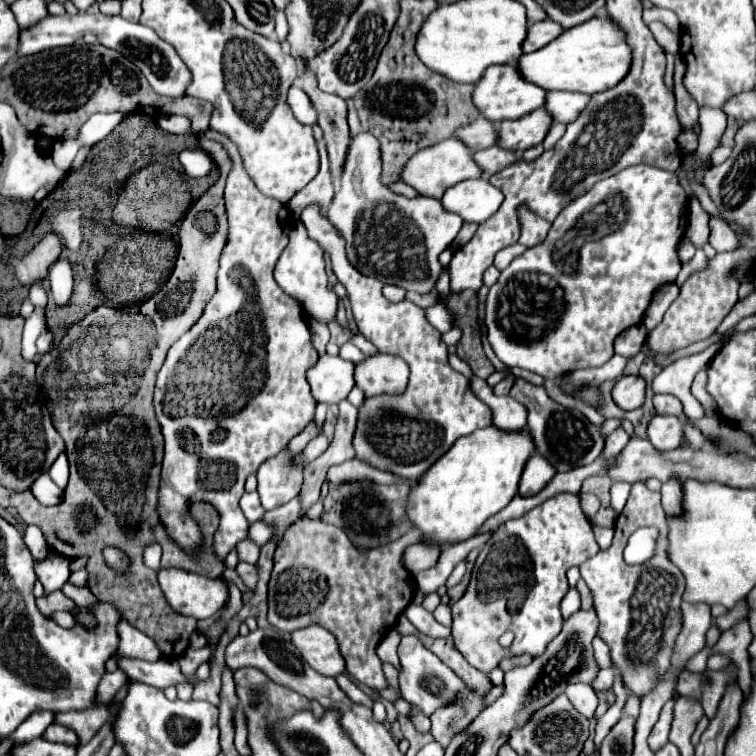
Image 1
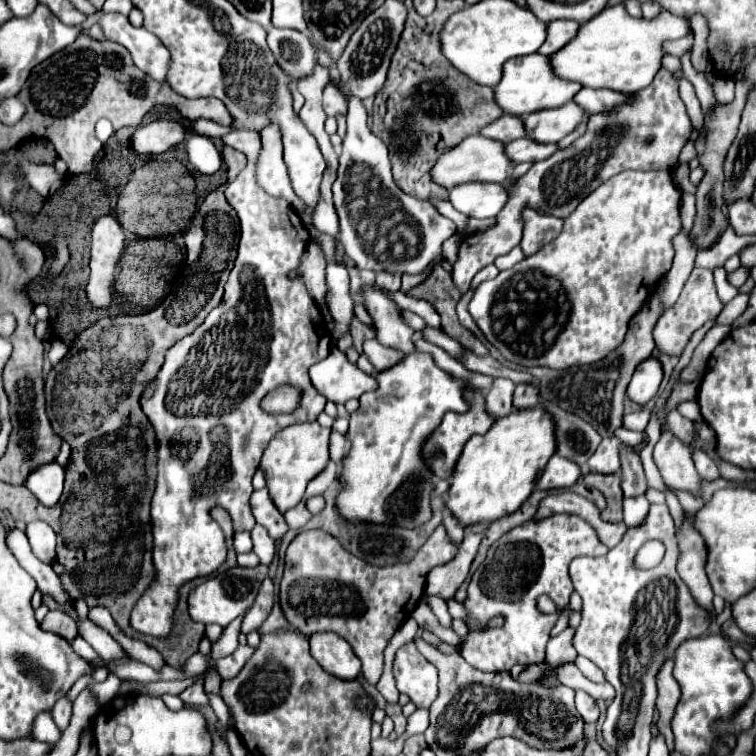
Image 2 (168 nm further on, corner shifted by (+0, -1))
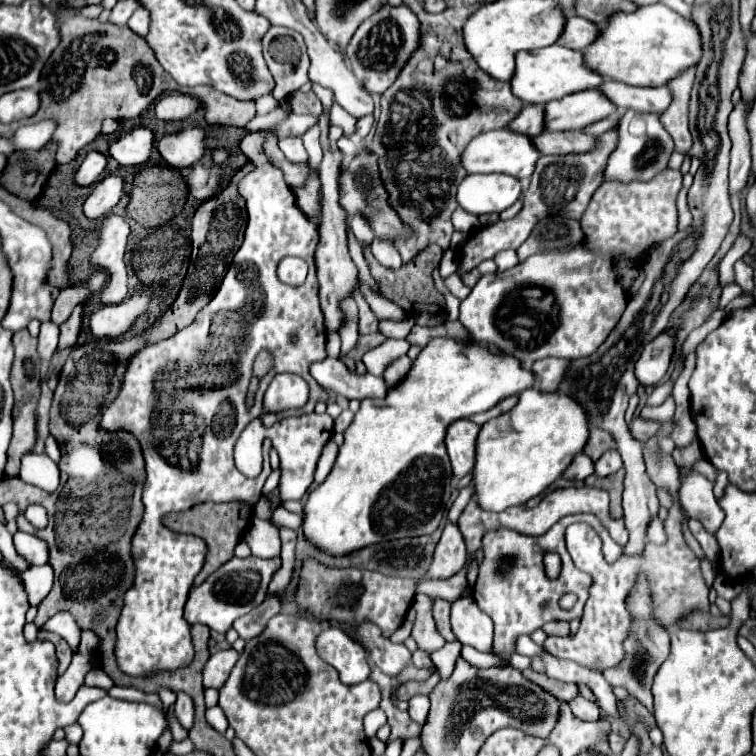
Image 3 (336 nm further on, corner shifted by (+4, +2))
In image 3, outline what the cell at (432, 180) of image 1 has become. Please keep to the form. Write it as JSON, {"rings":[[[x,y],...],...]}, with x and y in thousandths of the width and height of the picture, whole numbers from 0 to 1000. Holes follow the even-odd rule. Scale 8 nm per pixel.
{"rings":[[[663,171],[663,173],[644,173],[623,184],[620,194],[615,194],[615,200],[610,202],[610,218],[615,221],[618,229],[668,229],[668,231],[692,237],[705,229],[705,221],[713,205],[716,202],[705,194],[697,179]]]}

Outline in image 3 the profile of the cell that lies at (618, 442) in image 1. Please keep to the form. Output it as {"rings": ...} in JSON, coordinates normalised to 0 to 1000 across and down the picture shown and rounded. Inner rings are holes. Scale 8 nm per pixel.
{"rings":[[[811,594],[811,597],[800,597],[800,602],[795,602],[795,607],[787,610],[787,628],[792,631],[803,631],[808,626],[813,626],[819,618],[824,615],[819,599]]]}

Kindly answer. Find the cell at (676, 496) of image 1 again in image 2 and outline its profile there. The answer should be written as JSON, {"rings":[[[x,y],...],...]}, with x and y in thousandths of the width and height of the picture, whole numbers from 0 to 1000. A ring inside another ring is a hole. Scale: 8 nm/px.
{"rings":[[[906,688],[901,701],[896,704],[896,714],[901,722],[901,743],[898,743],[898,759],[906,765],[906,772],[911,775],[914,786],[919,788],[922,799],[943,807],[943,780],[933,757],[933,741],[935,741],[935,722],[925,704],[914,698],[914,693]]]}

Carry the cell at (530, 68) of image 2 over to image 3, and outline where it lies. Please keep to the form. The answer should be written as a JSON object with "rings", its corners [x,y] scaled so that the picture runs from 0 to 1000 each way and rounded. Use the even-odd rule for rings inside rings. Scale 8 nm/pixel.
{"rings":[[[742,60],[718,62],[716,67],[687,67],[681,78],[681,99],[673,107],[679,126],[684,126],[692,136],[702,139],[721,139],[726,131],[742,131],[753,123],[787,118],[792,110],[798,110],[798,102],[774,91],[771,73],[766,67],[747,65]]]}

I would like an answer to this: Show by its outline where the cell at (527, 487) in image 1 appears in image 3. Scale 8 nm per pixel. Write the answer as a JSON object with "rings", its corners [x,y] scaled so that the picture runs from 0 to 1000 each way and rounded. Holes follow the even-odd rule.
{"rings":[[[761,602],[758,612],[745,623],[747,634],[758,634],[758,636],[771,636],[774,631],[779,631],[784,626],[784,610],[776,602]]]}

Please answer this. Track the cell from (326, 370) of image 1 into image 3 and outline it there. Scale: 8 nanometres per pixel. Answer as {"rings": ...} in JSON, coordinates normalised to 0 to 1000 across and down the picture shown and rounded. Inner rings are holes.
{"rings":[[[430,472],[409,485],[414,501],[430,515],[459,528],[483,528],[483,525],[509,525],[512,507],[507,499],[496,499],[491,493],[475,496],[464,491],[451,475]]]}

